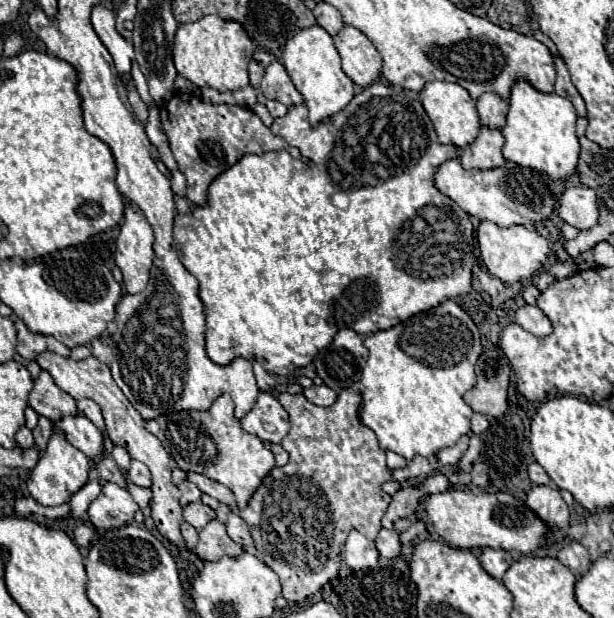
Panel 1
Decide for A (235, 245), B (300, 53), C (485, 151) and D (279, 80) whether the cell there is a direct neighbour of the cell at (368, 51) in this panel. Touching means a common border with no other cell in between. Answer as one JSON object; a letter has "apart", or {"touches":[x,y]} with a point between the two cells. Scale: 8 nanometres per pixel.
{"A":{"touches":[370,84]},"B":{"touches":[341,64]},"C":"apart","D":"apart"}

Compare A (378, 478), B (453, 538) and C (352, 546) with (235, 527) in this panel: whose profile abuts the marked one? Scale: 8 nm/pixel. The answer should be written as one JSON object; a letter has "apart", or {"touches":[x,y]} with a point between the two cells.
{"A":{"touches":[249,529]},"B":"apart","C":"apart"}

